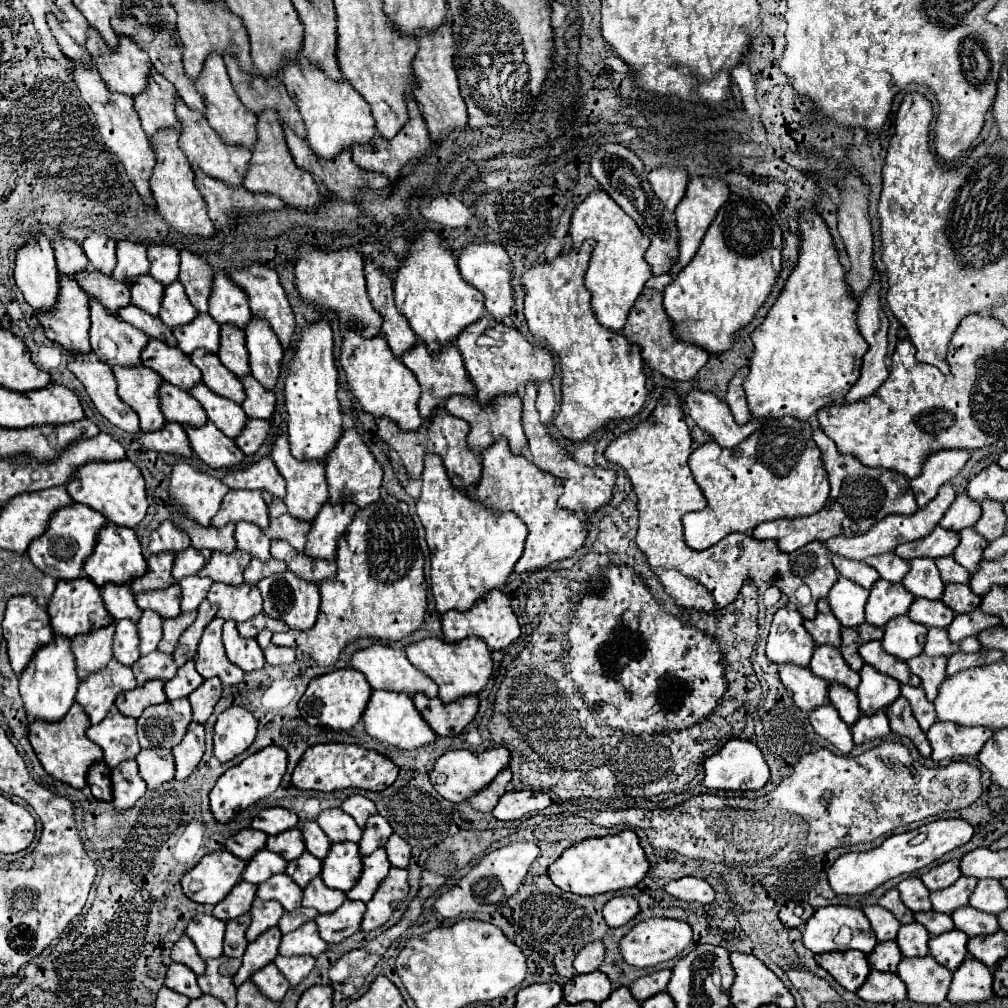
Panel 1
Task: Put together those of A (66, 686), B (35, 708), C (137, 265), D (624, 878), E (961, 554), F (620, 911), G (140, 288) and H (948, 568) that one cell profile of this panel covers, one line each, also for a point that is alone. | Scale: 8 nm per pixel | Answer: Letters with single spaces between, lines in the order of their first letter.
A B
C
D
E
F
G
H

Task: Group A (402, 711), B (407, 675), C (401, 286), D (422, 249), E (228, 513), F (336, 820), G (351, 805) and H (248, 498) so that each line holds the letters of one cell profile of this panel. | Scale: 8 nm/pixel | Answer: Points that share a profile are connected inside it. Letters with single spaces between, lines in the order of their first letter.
A
B
C D
E H
F
G

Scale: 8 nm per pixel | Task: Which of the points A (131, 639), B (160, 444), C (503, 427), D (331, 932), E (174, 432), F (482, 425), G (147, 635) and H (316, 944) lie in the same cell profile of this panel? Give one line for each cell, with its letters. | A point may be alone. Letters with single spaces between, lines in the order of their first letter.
A
B E
C F
D
G
H

